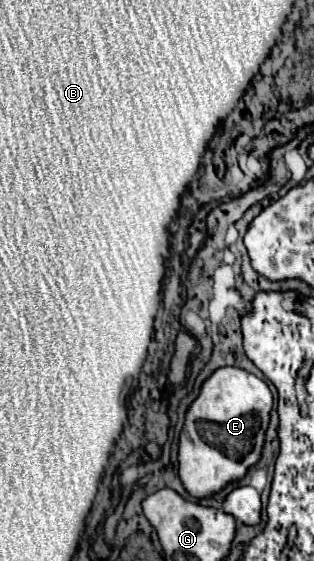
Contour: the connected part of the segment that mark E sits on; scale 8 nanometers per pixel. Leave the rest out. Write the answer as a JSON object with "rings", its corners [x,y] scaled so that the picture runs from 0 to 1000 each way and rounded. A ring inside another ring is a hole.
{"rings":[[[694,656],[650,681],[637,706],[592,738],[567,799],[567,845],[605,884],[624,891],[675,888],[726,863],[771,856],[828,824],[866,724],[873,709],[854,684],[771,656]]]}

